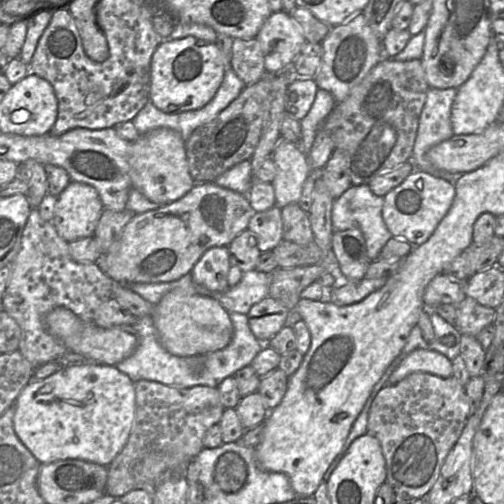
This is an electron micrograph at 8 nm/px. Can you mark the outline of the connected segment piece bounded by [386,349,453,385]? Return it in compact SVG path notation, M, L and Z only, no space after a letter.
M413 350L391 373L386 385L394 385L414 372L424 372L441 378L449 378L453 376L452 361L437 351Z

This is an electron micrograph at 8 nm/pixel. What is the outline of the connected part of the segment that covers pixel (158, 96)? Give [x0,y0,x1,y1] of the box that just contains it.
[150,36,226,113]

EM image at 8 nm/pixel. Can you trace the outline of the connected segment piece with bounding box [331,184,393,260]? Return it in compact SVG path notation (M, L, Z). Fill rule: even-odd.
M368 184L351 185L340 197L334 199L331 220L334 231L359 228L363 233L367 254L371 260L379 258L382 248L393 236L388 230L383 217L384 198L375 195Z

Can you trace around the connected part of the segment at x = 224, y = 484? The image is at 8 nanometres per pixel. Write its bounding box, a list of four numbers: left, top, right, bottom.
[214,452,247,493]

